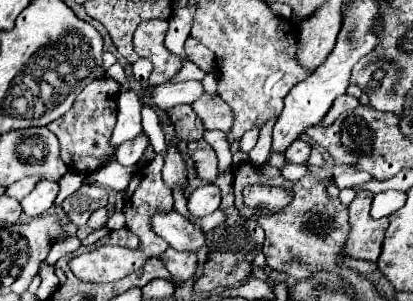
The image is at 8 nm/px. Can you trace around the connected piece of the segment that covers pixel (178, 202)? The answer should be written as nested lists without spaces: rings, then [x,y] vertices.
[[[174,188],[172,190],[174,197],[174,208],[175,210],[182,214],[186,219],[190,220],[190,216],[187,209],[187,199],[185,198],[182,190],[180,188]]]

